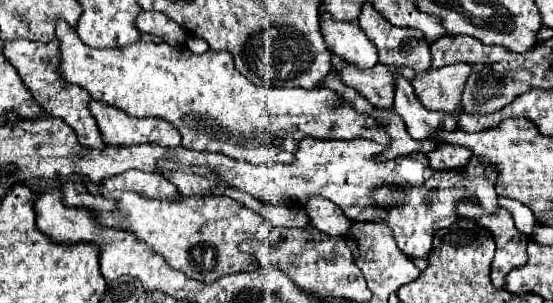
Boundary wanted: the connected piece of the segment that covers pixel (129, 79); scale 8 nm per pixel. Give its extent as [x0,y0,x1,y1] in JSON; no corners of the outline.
[55,20,389,164]

